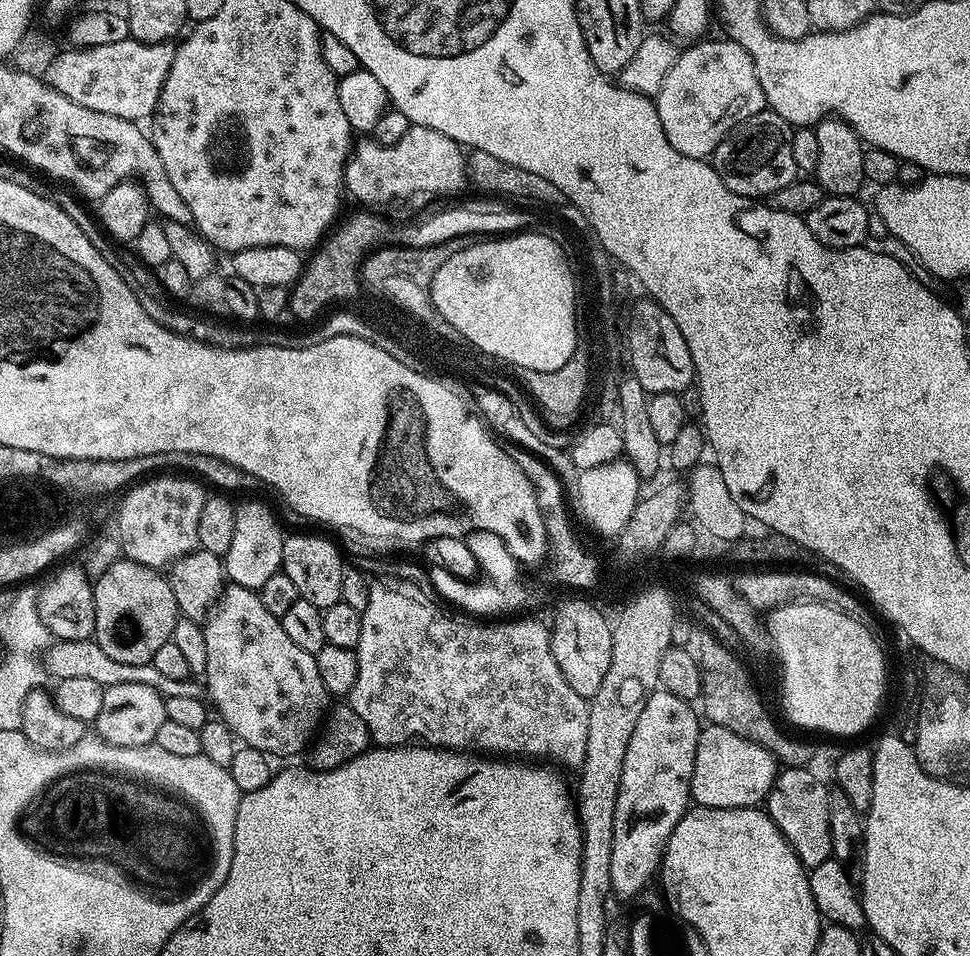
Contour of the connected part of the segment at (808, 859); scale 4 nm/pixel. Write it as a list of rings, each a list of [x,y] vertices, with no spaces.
[[[785,767],[768,791],[766,811],[778,830],[788,840],[796,857],[811,870],[832,856],[830,840],[830,788],[827,788],[807,767]]]

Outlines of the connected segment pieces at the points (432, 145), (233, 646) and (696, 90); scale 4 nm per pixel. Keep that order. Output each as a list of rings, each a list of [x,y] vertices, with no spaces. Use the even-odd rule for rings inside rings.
[[[412,126],[394,145],[382,145],[373,138],[361,140],[364,141],[353,147],[344,167],[347,195],[360,203],[357,205],[388,214],[416,212],[439,196],[462,191],[464,184],[469,183],[465,149],[433,128]]]
[[[229,583],[224,591],[220,593],[220,599],[209,612],[206,623],[203,625],[204,637],[206,638],[206,654],[208,658],[208,671],[206,673],[207,691],[216,695],[216,700],[220,703],[219,719],[224,721],[226,726],[230,726],[230,730],[235,734],[237,741],[241,745],[253,748],[259,752],[263,752],[269,758],[277,758],[276,756],[296,756],[300,751],[307,749],[313,743],[314,737],[321,731],[321,727],[325,722],[326,713],[330,708],[330,697],[326,686],[322,682],[322,674],[318,674],[318,662],[313,653],[302,650],[292,641],[286,634],[286,630],[282,630],[282,622],[278,616],[270,614],[270,610],[266,610],[266,606],[262,606],[262,598],[259,591],[255,588],[243,588],[234,583]]]
[[[708,39],[689,43],[677,55],[662,90],[654,97],[670,146],[695,160],[711,157],[732,131],[766,108],[752,55],[733,40]]]

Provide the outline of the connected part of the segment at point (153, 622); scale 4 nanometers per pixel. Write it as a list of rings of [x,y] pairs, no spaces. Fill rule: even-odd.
[[[121,558],[97,577],[92,593],[96,615],[94,639],[106,654],[110,654],[110,658],[127,664],[150,664],[160,647],[171,641],[178,609],[167,575]]]

